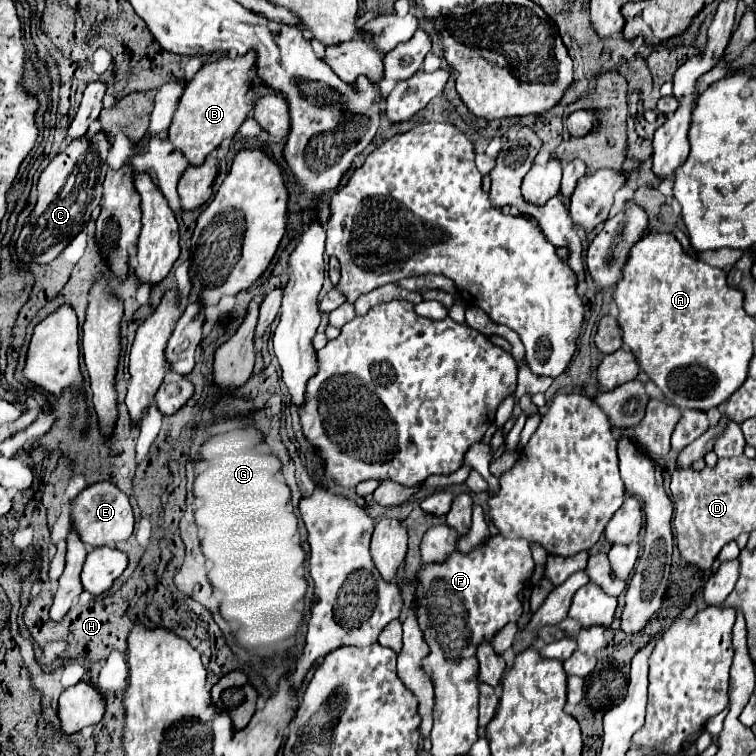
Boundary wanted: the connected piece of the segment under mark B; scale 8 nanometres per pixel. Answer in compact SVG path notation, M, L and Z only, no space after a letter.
M247 52L245 56L237 58L221 56L217 60L205 62L205 66L187 84L169 128L169 142L175 150L181 150L187 156L189 164L199 166L207 158L207 154L221 146L223 140L233 138L243 120L249 116L253 102L249 102L245 96L253 86L253 80L249 76L249 72L253 70L255 52Z

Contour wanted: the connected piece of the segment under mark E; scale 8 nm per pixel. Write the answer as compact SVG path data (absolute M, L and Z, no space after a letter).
M97 482L79 492L79 496L71 500L71 522L89 548L115 546L133 534L133 510L129 498L111 482Z

